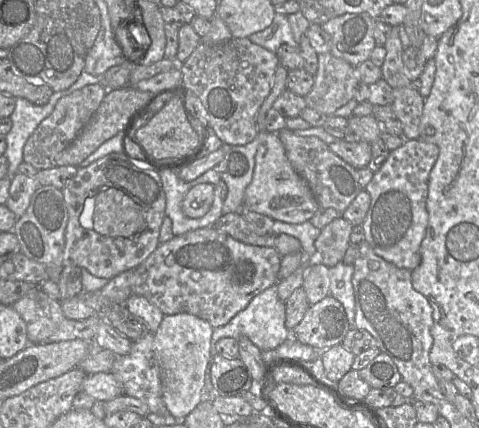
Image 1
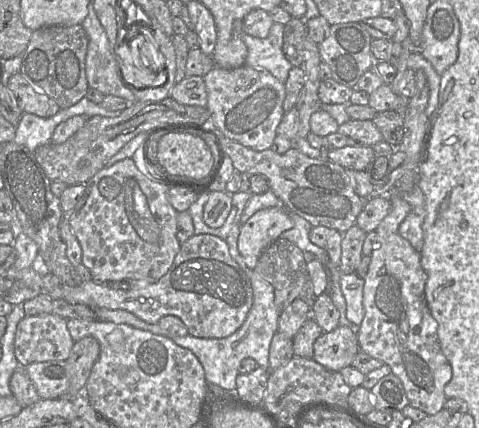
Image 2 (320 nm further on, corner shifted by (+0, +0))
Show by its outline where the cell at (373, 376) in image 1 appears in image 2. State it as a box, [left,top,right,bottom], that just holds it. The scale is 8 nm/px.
[370,373,409,412]

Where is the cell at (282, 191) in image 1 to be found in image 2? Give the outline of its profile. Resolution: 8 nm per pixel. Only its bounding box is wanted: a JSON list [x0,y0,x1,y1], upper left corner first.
[238,208,293,269]

